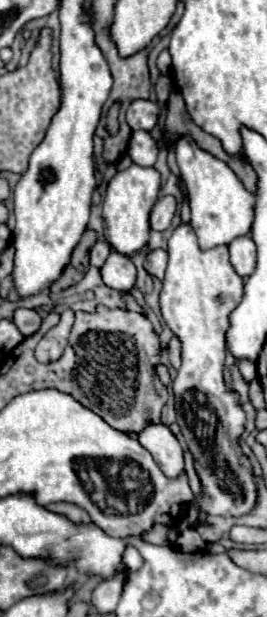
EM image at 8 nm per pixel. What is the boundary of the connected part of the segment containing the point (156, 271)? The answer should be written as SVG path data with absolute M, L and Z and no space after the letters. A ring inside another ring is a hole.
M156 249L156 251L150 251L148 257L146 257L146 271L154 277L158 277L160 281L164 279L164 271L166 271L166 265L168 265L168 253L164 249Z

